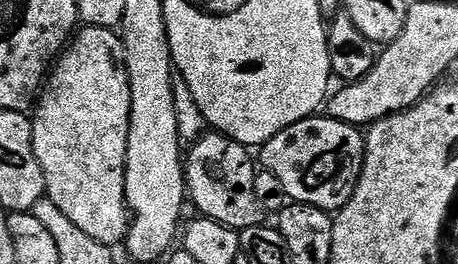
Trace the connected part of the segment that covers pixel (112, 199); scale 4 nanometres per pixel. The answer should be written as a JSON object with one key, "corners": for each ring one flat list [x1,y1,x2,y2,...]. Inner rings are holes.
{"corners":[[84,26,75,31,74,37,69,41,66,49,57,57,38,98,38,105,32,118,32,139,34,140,34,152,38,156,38,164,42,164,44,173,44,189,46,197,54,204,58,204,59,210,78,224,86,236,91,236,102,244,116,248,128,237,128,223,130,211,128,201,124,195,126,184,126,152,128,151,128,137,130,136,130,84,128,83,128,69,124,63,124,44,121,35,115,29,107,26]]}

